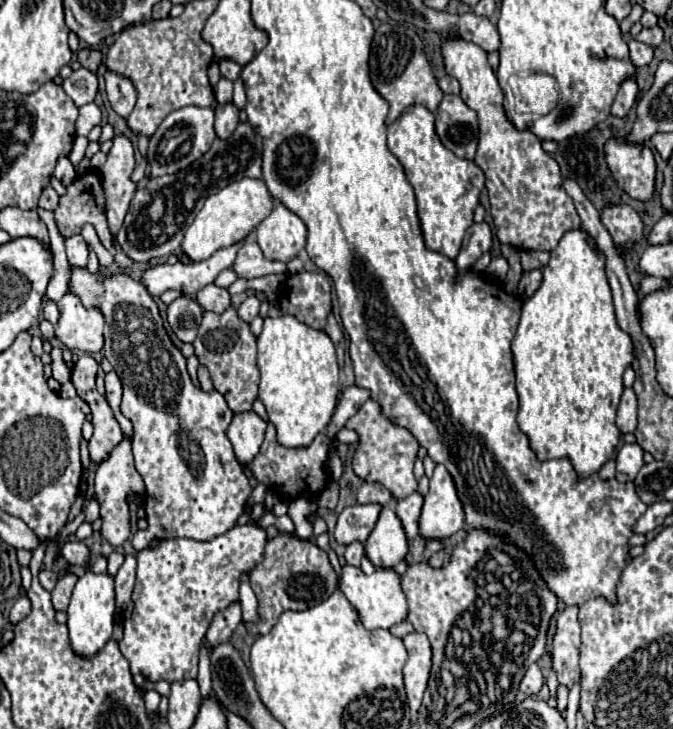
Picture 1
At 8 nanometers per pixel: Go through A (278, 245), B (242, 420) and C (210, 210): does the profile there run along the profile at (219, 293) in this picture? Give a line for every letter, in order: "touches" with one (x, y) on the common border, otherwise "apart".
A: apart
B: apart
C: apart

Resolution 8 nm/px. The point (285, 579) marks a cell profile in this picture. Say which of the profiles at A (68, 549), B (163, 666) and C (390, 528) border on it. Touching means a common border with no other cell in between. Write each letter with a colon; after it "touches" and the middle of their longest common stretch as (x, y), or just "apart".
A: apart
B: touches (262, 559)
C: apart

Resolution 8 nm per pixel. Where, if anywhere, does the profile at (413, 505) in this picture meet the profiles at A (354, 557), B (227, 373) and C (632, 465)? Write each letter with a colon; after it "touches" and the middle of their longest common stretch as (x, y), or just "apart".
A: apart
B: apart
C: apart

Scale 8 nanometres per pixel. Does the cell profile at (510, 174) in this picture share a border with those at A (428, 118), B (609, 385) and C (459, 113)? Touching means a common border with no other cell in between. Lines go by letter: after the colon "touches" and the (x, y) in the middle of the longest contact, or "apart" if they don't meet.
A: touches (480, 170)
B: touches (562, 235)
C: touches (477, 122)

